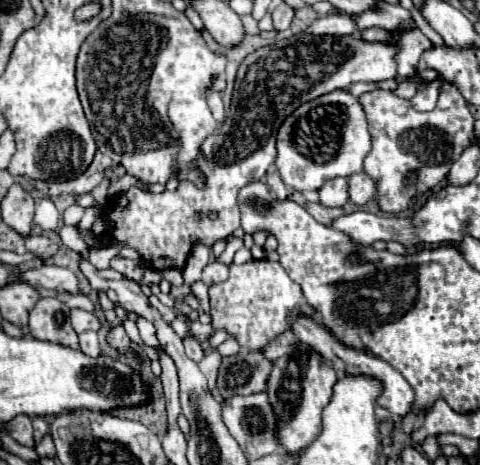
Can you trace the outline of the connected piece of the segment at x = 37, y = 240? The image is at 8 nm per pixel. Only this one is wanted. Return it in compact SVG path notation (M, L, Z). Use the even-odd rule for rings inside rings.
M29 235L29 237L25 239L25 245L27 245L29 251L39 253L39 255L43 255L43 257L53 257L53 255L57 253L57 243L51 241L51 239L45 237L45 235Z

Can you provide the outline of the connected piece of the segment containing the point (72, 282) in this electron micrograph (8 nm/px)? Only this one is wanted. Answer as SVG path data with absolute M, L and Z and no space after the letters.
M43 263L41 267L25 271L21 275L21 279L31 283L33 287L41 285L41 287L45 287L49 291L57 291L57 293L71 293L71 295L79 295L81 293L75 273L65 269L65 267L57 267L57 265Z

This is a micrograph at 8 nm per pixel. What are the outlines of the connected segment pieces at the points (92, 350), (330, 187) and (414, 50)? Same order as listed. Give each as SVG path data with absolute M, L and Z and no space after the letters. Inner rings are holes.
M85 331L79 335L79 341L81 341L81 351L85 355L99 355L99 339L97 339L97 333L95 331Z
M331 179L319 189L321 203L325 207L343 207L349 201L349 179Z
M419 29L401 31L401 51L399 51L399 59L397 59L399 77L403 77L403 79L415 77L423 51L427 51L431 47L433 47L431 41Z

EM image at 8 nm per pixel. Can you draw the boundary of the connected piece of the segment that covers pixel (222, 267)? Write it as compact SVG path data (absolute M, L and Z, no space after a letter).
M211 261L211 263L203 269L201 281L207 283L207 285L213 285L213 283L223 283L227 277L229 277L229 265L225 265L225 263L221 263L221 261Z

